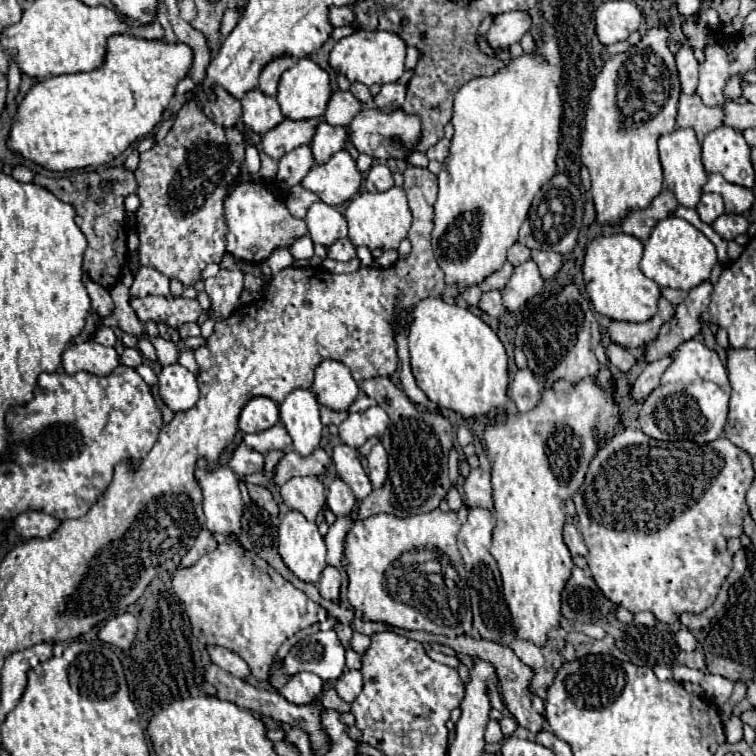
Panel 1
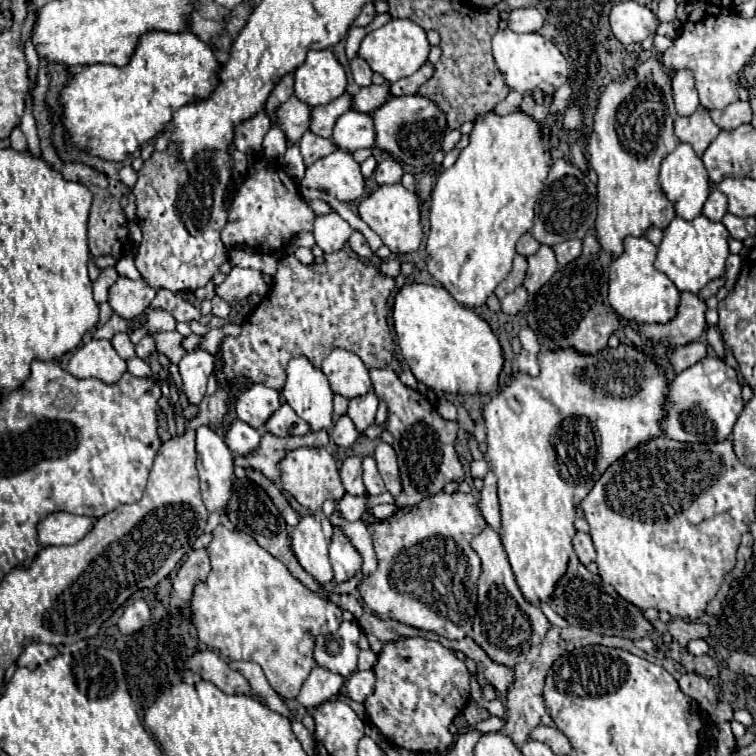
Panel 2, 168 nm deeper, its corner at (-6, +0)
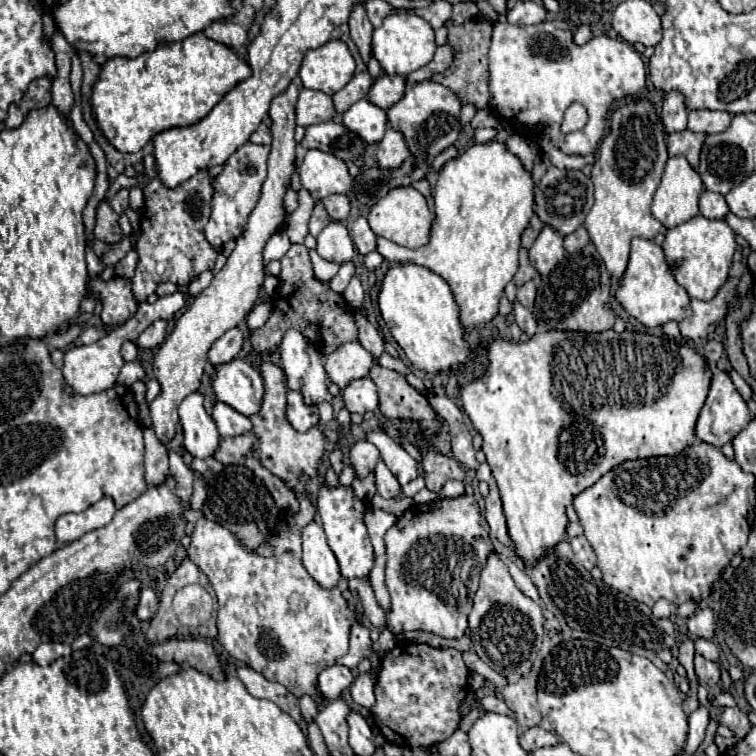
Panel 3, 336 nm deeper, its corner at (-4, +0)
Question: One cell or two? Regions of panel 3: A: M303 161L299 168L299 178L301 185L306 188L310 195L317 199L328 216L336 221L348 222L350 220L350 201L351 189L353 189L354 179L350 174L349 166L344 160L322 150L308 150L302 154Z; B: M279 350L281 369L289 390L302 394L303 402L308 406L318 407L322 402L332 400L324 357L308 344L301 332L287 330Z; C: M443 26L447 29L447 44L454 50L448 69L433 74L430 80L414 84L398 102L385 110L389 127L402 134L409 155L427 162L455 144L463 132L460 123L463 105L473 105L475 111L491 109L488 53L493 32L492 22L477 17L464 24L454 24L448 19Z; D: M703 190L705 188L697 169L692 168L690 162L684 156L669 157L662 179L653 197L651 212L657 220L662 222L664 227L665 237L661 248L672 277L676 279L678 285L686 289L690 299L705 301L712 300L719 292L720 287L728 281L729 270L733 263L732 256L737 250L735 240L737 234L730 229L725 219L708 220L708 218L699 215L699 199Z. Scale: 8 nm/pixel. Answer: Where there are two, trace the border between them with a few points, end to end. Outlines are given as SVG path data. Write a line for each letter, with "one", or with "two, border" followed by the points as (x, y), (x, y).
A: two, border (349, 196), (344, 193), (331, 193), (319, 201)
B: one
C: two, border (430, 80), (444, 85), (463, 104)
D: two, border (698, 215), (694, 215), (686, 221), (664, 229)

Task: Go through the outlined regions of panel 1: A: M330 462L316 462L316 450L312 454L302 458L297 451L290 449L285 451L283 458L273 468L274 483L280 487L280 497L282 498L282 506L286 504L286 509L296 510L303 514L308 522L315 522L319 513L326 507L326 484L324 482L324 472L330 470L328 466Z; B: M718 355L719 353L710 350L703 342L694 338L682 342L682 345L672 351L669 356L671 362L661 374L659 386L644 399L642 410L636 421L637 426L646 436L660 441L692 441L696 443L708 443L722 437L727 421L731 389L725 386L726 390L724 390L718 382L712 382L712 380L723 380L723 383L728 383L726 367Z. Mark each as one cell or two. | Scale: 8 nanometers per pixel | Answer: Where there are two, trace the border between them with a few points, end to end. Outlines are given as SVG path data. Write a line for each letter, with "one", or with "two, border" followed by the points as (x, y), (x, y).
A: two, border (323, 478), (315, 475), (290, 477), (280, 487)
B: one

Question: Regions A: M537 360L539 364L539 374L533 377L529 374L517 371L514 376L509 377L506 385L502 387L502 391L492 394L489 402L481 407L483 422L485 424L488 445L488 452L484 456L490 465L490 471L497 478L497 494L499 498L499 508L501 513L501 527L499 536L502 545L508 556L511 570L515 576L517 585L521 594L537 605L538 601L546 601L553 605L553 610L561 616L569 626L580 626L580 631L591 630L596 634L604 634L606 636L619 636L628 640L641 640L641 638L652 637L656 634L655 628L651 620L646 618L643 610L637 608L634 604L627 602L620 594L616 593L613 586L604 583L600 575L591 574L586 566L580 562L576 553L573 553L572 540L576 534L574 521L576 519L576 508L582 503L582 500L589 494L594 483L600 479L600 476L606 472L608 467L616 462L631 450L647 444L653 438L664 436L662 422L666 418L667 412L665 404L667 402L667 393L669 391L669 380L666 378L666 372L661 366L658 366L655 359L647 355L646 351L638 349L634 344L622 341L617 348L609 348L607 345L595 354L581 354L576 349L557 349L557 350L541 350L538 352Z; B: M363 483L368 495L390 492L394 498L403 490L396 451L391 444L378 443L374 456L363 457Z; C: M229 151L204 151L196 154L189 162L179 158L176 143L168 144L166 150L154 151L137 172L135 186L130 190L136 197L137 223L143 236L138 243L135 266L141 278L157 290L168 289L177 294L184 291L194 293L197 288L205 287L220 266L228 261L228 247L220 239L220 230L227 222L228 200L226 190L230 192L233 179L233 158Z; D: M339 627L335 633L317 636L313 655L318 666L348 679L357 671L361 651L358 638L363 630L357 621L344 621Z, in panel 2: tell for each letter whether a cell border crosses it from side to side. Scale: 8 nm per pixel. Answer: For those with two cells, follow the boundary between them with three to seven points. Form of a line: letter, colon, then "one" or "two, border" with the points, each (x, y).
A: two, border (572, 552), (565, 570), (551, 593), (552, 603)
B: two, border (373, 456), (377, 470), (387, 490)
C: one
D: one

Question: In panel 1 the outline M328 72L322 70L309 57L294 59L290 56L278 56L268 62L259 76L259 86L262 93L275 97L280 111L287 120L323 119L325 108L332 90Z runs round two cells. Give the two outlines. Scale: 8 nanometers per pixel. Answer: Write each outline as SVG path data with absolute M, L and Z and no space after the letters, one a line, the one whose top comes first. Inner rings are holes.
M285 55L273 58L260 72L259 86L257 86L257 89L260 89L267 96L275 97L282 73L294 66L295 61L296 59L293 57Z
M309 57L299 58L294 66L282 73L275 96L280 111L287 120L323 119L332 90L328 72L322 70Z

